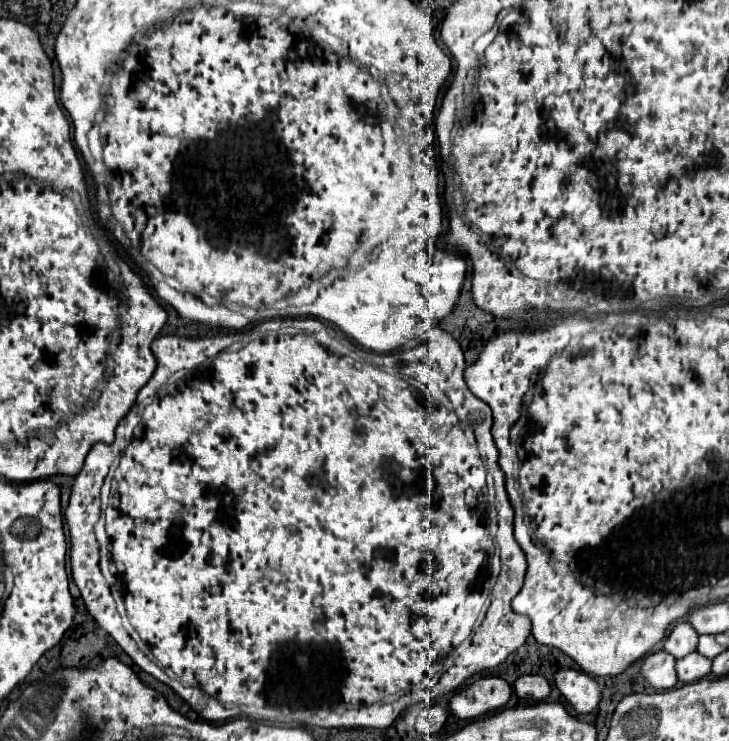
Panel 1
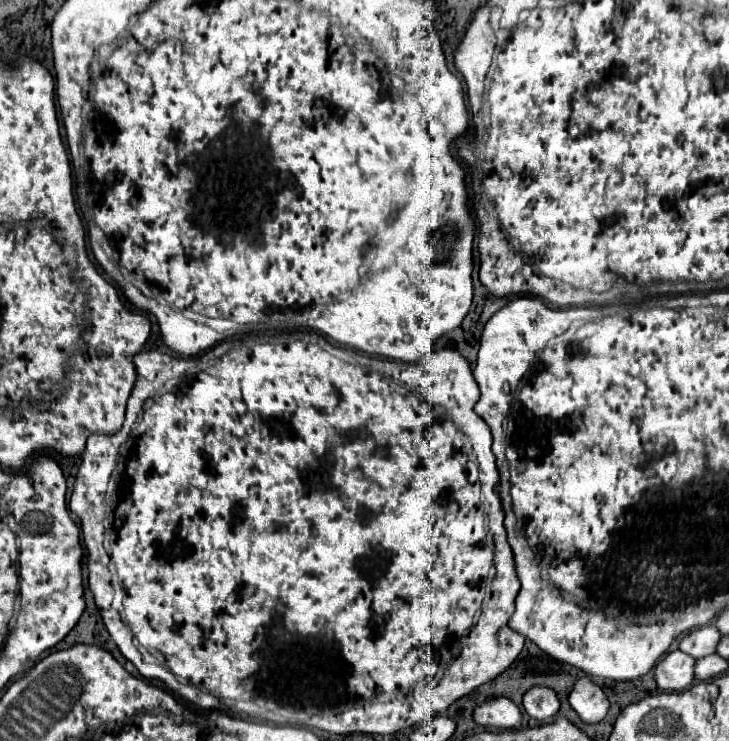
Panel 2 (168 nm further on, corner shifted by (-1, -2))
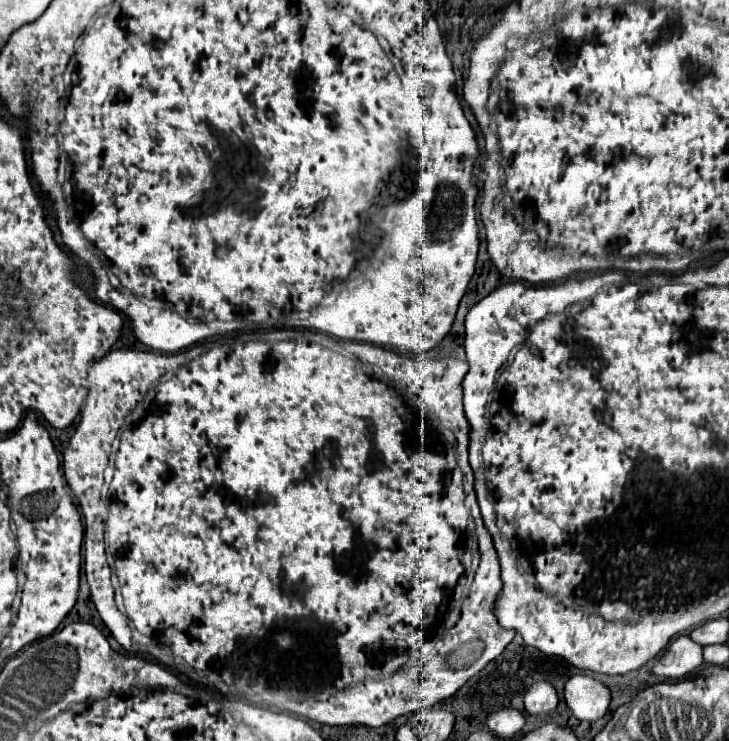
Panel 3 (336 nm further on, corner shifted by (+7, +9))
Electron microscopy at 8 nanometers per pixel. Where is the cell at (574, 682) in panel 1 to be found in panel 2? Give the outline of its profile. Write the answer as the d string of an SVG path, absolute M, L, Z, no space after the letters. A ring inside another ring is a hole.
M582 676L574 682L572 692L568 694L568 702L574 708L574 712L588 724L600 722L608 712L606 694L588 676Z

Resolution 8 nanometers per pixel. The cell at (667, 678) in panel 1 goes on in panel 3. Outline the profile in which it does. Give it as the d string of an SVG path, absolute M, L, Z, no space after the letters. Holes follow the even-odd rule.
M688 635L676 637L666 653L654 665L654 673L670 679L682 679L702 665L702 645L692 641Z

